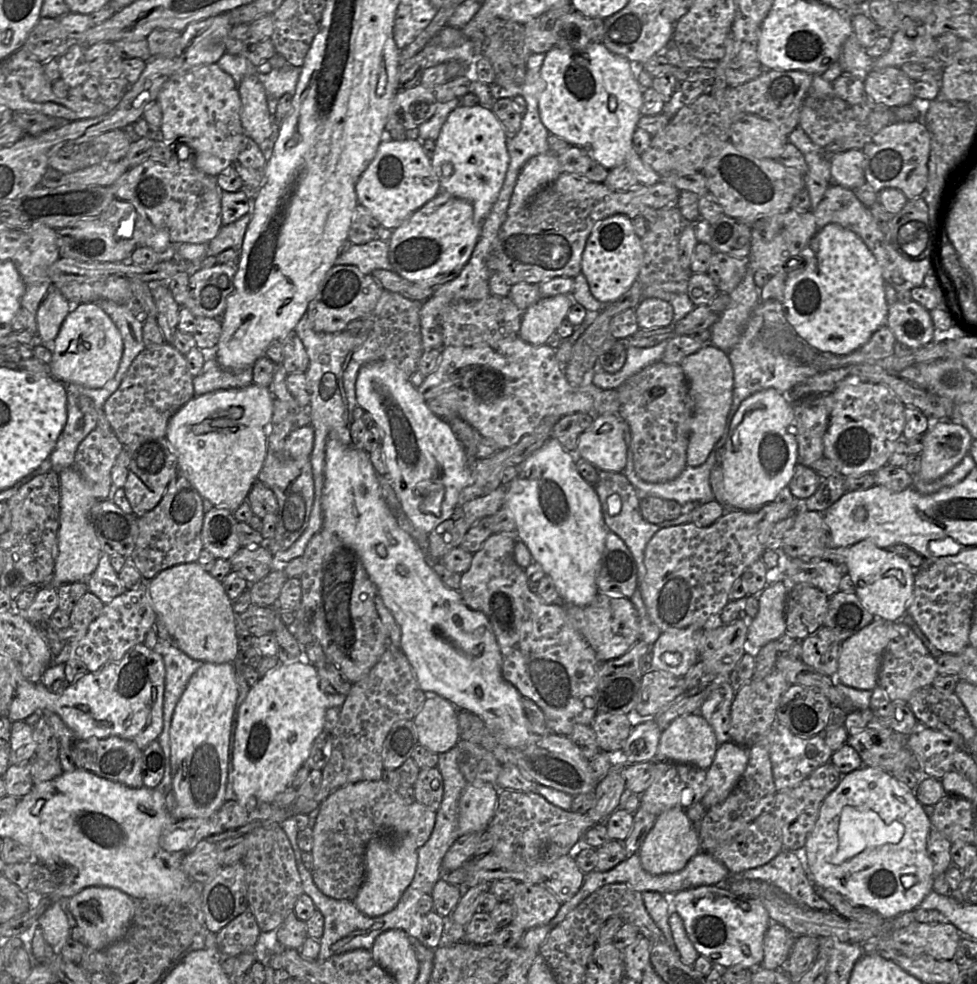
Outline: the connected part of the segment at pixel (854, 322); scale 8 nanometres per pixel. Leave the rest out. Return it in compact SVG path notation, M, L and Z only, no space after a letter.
M828 224L803 249L801 261L801 267L787 276L781 301L795 335L811 347L837 355L861 348L885 324L889 311L875 256L856 233Z

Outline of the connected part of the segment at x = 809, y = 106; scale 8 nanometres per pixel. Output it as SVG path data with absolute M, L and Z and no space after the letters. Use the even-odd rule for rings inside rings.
M814 75L802 105L799 125L819 147L835 144L842 153L851 149L863 150L877 133L892 123L899 123L895 122L893 108L875 103L868 97L857 105L851 105L834 94L832 83Z

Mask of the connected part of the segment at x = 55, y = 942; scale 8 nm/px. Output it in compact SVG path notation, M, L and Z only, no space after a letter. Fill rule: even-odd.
M59 902L53 903L39 918L38 927L42 930L45 941L56 954L70 938L71 928L67 916Z

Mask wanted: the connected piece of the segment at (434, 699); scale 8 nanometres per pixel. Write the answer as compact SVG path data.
M425 692L425 700L421 710L413 719L417 727L419 745L426 746L431 751L440 754L457 746L460 741L460 729L458 721L458 708L449 700L435 692Z

